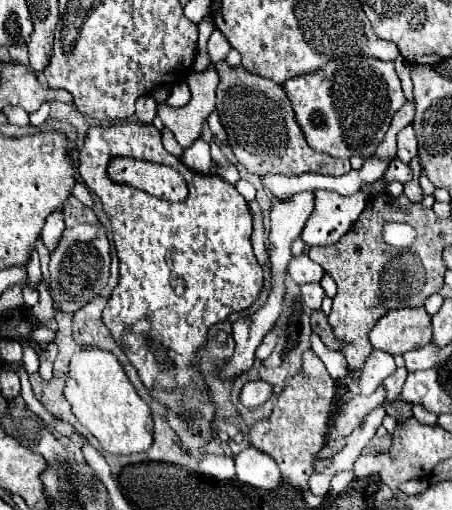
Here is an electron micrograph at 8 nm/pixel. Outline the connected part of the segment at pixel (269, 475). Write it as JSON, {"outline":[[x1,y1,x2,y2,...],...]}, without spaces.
{"outline":[[245,448,239,454,235,454,233,460,237,472,235,476,239,482,263,490,271,490,279,486,281,482,279,468,275,462,269,460,269,456,263,456,263,452,255,452,255,448]]}

